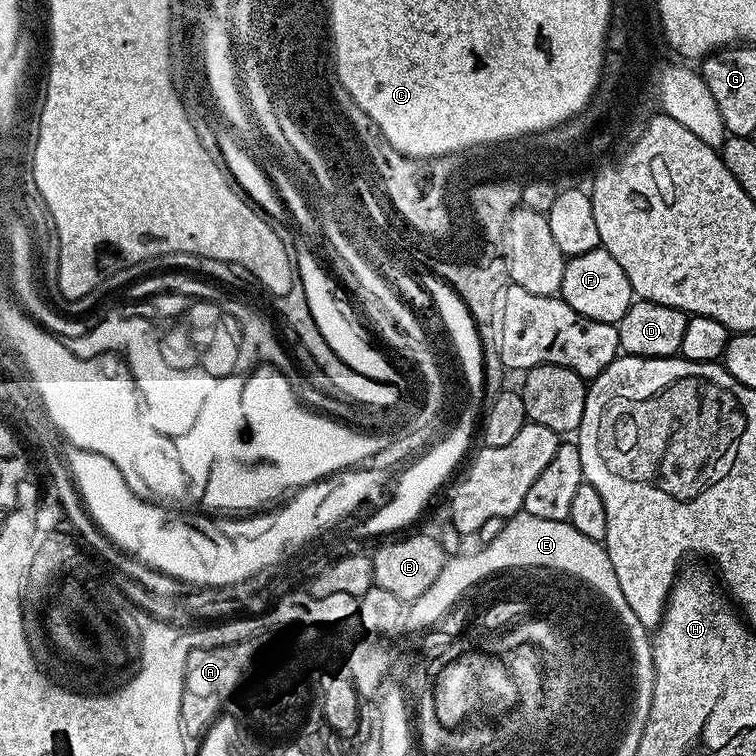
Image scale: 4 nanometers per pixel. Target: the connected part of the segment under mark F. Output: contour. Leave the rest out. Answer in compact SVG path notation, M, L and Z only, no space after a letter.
M602 247L571 257L565 263L559 295L586 318L618 325L634 301L634 293L622 266Z

